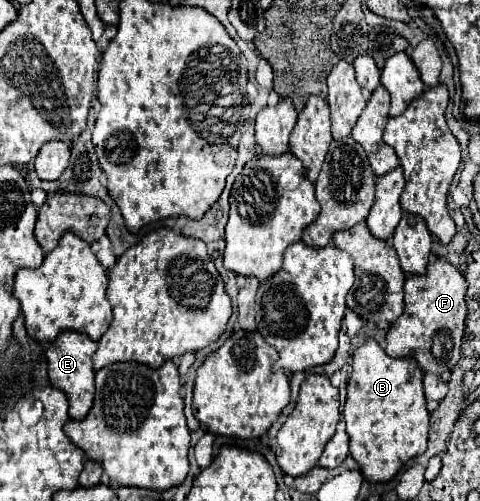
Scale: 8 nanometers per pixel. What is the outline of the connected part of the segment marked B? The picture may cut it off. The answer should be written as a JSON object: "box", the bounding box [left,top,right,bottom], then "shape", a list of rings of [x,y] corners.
{"box":[343,338,429,482],"shape":[[[369,338],[353,354],[353,372],[347,384],[347,402],[343,408],[345,430],[349,436],[349,452],[359,464],[359,470],[367,482],[389,482],[401,466],[427,450],[427,432],[429,432],[429,412],[425,408],[425,394],[421,384],[423,374],[413,358],[391,358],[387,352]]]}

